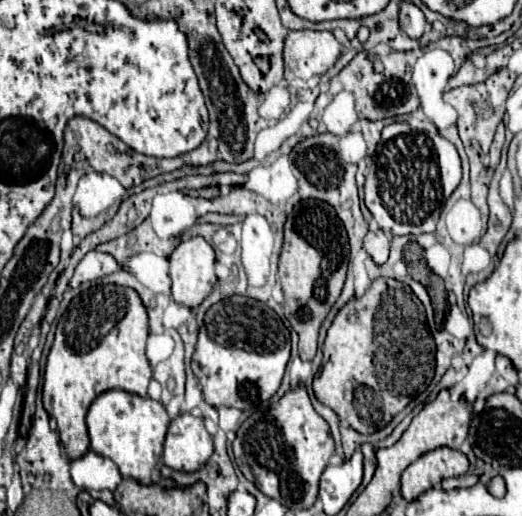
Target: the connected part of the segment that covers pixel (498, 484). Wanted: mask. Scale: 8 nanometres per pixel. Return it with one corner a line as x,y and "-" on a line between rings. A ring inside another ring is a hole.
496,476
495,478
491,479
487,488
490,494
497,498
502,498
506,492
506,486
503,478
501,476

